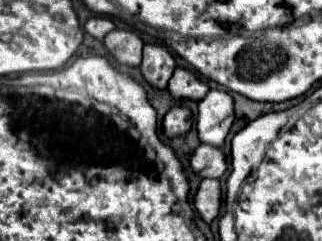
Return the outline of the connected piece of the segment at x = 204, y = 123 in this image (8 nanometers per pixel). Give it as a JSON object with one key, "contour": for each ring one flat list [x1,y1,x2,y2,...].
{"contour":[[212,89,198,103,198,137,202,143,220,147,234,121,234,99,230,93]]}

